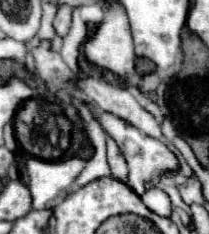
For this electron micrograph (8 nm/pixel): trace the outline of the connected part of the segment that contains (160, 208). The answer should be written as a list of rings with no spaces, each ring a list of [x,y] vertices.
[[[148,188],[142,196],[142,202],[156,214],[160,216],[170,216],[170,198],[158,190],[158,188]]]

